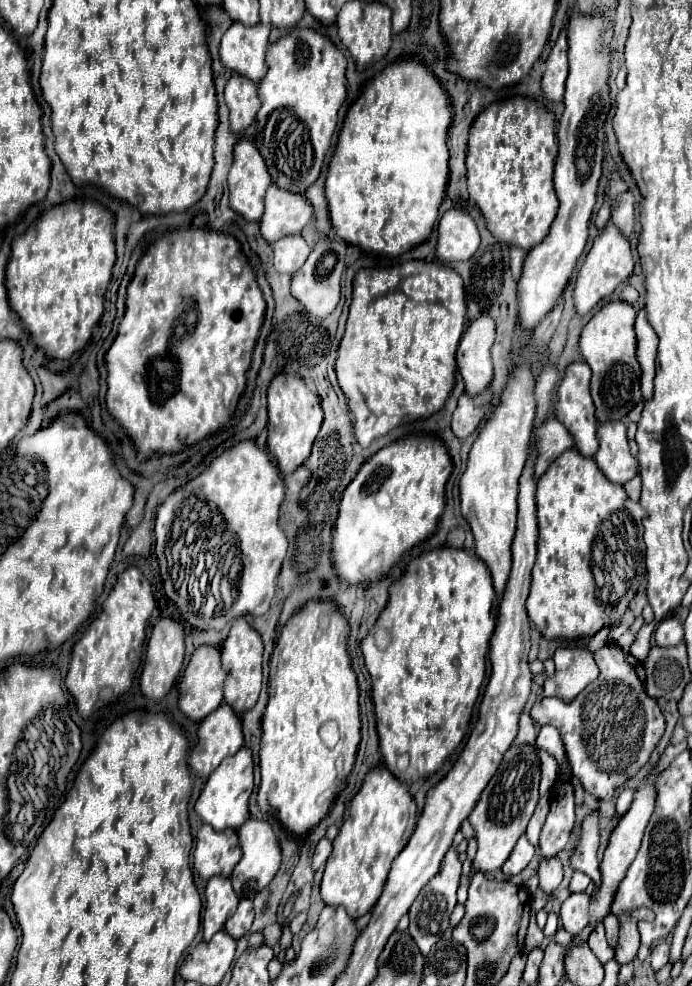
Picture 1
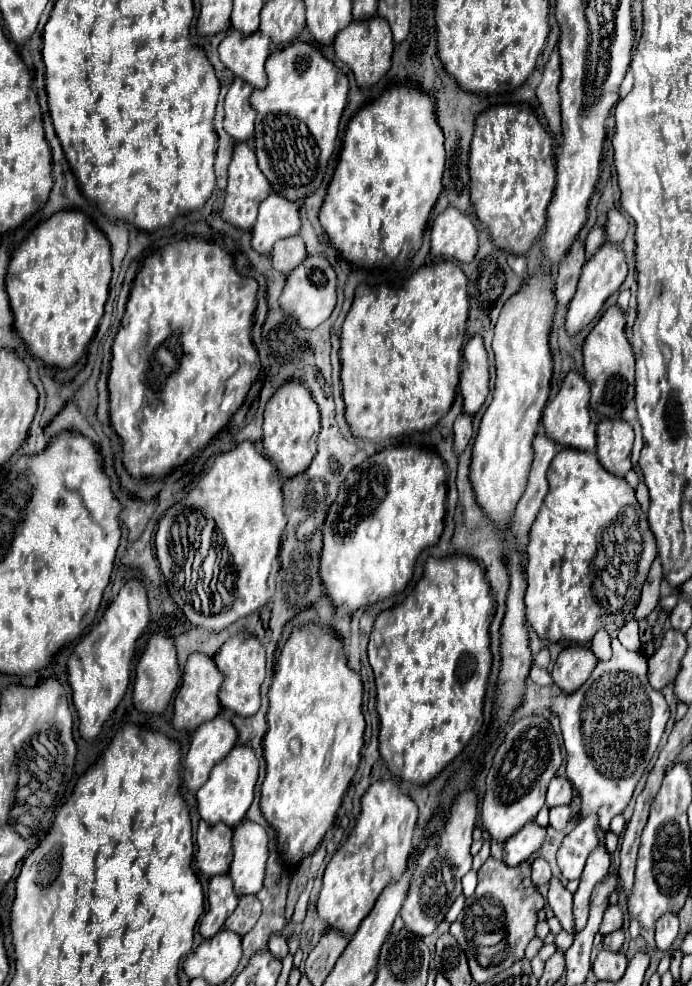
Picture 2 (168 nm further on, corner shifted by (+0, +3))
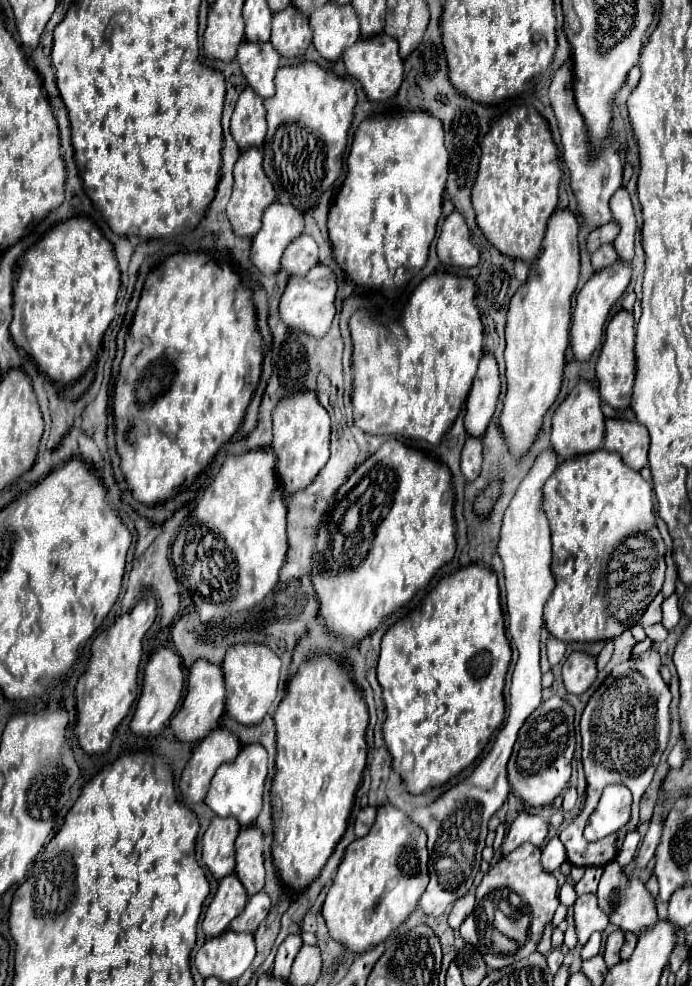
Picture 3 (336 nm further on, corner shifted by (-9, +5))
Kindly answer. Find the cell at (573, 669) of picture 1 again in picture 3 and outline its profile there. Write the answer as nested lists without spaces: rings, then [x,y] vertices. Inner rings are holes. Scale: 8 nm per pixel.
[[[572,652],[562,664],[562,680],[568,692],[582,694],[596,680],[596,658],[584,652]]]

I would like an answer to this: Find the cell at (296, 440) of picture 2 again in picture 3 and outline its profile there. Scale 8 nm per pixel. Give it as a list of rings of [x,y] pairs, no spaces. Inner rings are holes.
[[[310,390],[290,394],[288,398],[282,398],[274,412],[274,440],[272,450],[278,456],[278,476],[286,492],[296,492],[306,488],[316,474],[322,470],[322,466],[328,462],[328,444],[330,444],[330,416],[318,402],[316,394]]]

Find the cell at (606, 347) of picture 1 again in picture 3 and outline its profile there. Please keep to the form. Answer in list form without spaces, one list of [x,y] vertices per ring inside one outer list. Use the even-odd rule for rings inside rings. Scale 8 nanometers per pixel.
[[[620,310],[612,316],[606,328],[606,340],[602,344],[598,362],[596,362],[596,380],[600,398],[612,408],[628,408],[632,400],[632,388],[636,380],[636,356],[634,356],[634,318],[630,312]]]

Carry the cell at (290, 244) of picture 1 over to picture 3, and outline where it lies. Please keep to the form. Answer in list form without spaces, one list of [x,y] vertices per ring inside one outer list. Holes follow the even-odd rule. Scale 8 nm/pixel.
[[[302,234],[298,238],[294,238],[288,248],[284,250],[282,256],[282,268],[288,274],[296,274],[296,276],[304,276],[312,266],[318,264],[318,246],[314,242],[314,238]]]

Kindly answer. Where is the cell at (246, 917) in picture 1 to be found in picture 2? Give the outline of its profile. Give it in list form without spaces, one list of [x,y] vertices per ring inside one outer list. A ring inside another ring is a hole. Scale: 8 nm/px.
[[[241,896],[237,910],[225,922],[225,930],[245,936],[255,926],[259,914],[261,914],[261,902],[257,900],[257,896]]]

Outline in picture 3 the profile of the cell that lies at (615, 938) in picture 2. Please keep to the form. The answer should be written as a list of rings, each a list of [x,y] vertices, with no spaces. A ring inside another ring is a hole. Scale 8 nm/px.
[[[614,930],[604,946],[604,960],[608,969],[614,967],[620,962],[620,950],[624,944],[624,932],[622,930]]]

